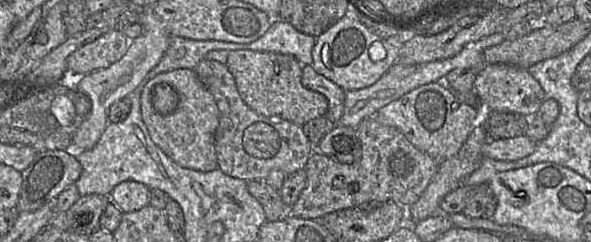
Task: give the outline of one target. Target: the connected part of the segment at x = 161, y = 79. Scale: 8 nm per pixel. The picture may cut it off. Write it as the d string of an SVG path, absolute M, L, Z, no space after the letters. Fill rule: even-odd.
M176 69L153 77L143 87L140 107L151 140L169 158L182 167L202 172L218 168L215 133L219 124L219 110L195 70Z

